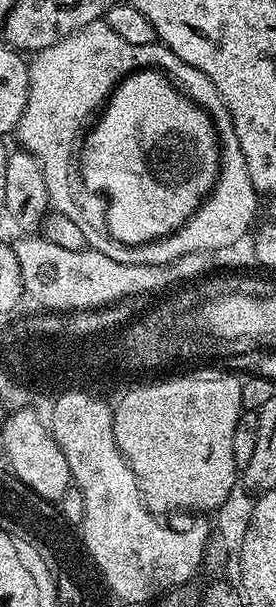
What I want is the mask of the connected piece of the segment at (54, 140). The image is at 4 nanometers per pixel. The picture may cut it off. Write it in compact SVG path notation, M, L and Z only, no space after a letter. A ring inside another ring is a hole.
M99 21L84 25L84 29L75 31L59 43L53 43L48 49L37 52L29 60L28 66L28 105L18 122L16 136L18 135L19 141L22 142L19 144L25 150L31 151L40 161L44 181L48 185L51 208L64 213L64 217L72 217L72 221L80 225L80 233L84 233L89 250L104 253L112 257L112 261L165 267L188 253L215 253L214 251L222 251L225 247L234 247L246 234L251 234L255 226L254 218L258 215L260 195L254 190L246 158L240 153L234 153L231 159L221 160L218 179L212 185L210 196L202 200L202 204L187 218L186 224L180 230L172 231L157 241L147 241L135 247L127 247L121 239L114 238L108 229L103 196L92 193L90 188L80 181L76 156L81 152L82 144L96 116L113 96L115 87L119 86L123 79L143 69L161 69L171 76L187 70L186 63L180 61L180 57L176 57L176 53L172 53L163 43L159 41L152 45L132 45L124 41L124 37L116 33L116 29L112 29L104 21Z

